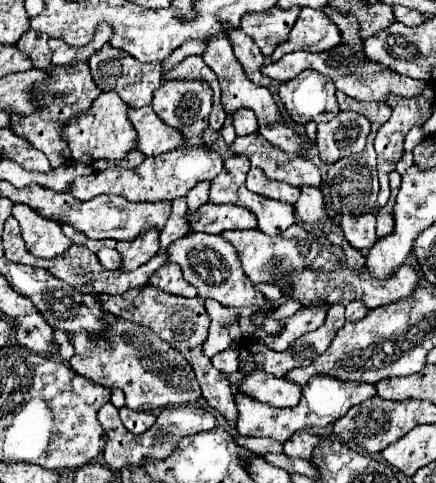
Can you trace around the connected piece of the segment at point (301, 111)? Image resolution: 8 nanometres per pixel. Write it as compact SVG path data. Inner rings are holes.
M301 72L297 78L281 82L279 98L295 124L329 122L339 112L333 80L317 72Z

